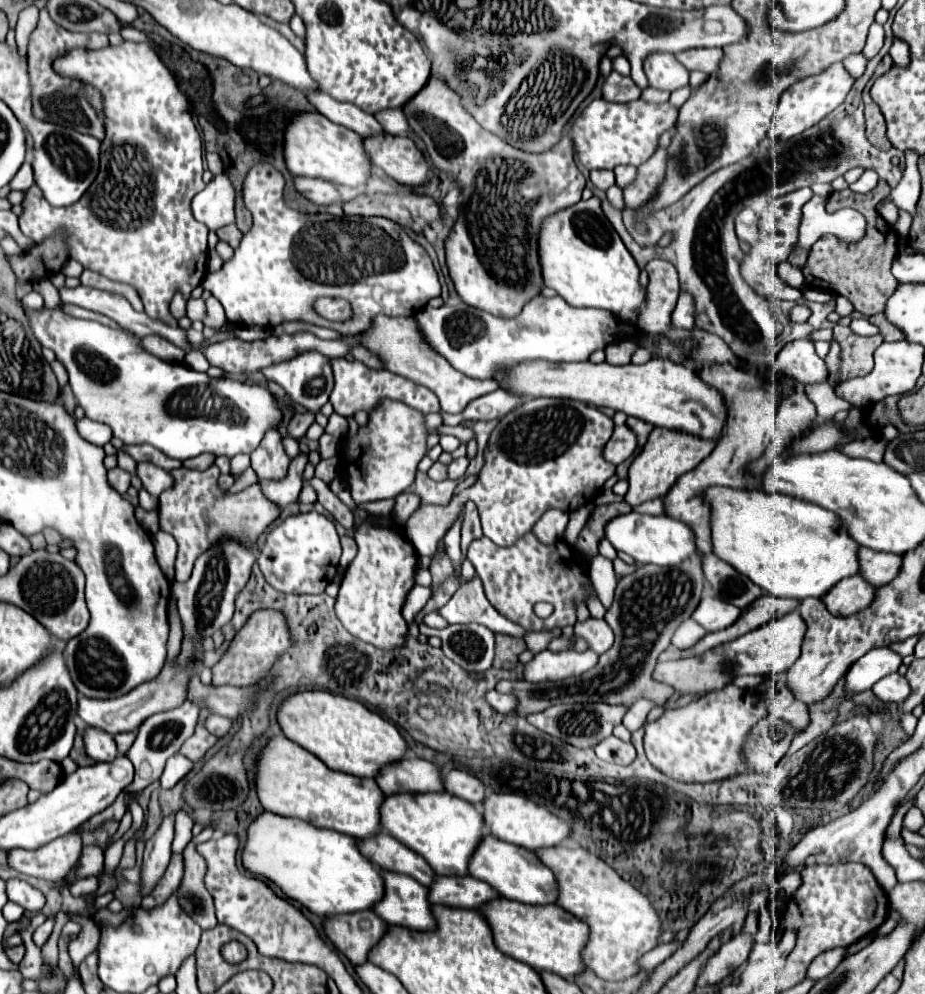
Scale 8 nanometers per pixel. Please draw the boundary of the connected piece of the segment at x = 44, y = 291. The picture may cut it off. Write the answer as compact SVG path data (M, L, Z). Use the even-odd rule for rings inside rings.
M42 279L42 281L34 281L34 291L38 291L44 297L44 309L58 309L61 304L58 289L50 283L50 279Z

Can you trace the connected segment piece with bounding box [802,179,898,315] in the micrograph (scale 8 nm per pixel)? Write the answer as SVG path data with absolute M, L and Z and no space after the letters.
M880 179L876 189L870 193L854 193L850 189L834 191L826 201L826 211L838 211L842 207L852 207L860 211L868 221L866 237L860 243L854 243L852 247L838 247L836 251L832 251L832 235L824 235L814 243L806 265L802 267L804 279L810 287L822 287L822 289L828 287L828 291L834 291L836 295L850 299L854 309L860 311L862 315L882 313L888 297L898 287L896 277L890 273L890 265L898 255L898 239L894 237L894 241L888 241L892 229L888 223L882 221L882 217L876 211L876 205L888 193L890 193L890 185L886 185L884 179Z

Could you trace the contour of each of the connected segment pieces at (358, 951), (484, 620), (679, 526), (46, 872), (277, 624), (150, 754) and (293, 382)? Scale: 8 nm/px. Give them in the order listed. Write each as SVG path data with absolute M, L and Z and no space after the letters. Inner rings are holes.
M354 913L354 917L330 917L324 921L328 939L342 951L352 965L364 965L368 953L386 935L388 923L376 913Z
M474 577L468 583L462 583L454 597L438 609L438 613L450 623L480 623L494 633L510 635L510 637L524 637L526 629L506 617L502 617L486 599L482 591L482 581Z
M630 511L626 515L614 517L606 525L606 539L614 545L616 551L628 553L640 565L646 565L646 563L660 565L660 567L680 565L682 561L686 561L698 553L696 537L694 537L692 529L686 523L676 521L668 515L652 517L652 515L640 515L636 511Z
M68 833L66 837L58 837L34 851L28 849L8 851L8 865L24 875L58 881L66 877L66 873L78 861L80 853L82 853L80 835Z
M264 609L256 611L246 625L236 633L228 653L212 667L212 685L254 685L264 679L274 663L294 645L294 637L288 627L288 619L282 611Z
M186 701L182 707L178 709L172 709L170 713L154 713L152 717L148 717L140 729L138 729L138 737L134 741L134 747L126 753L126 757L136 763L136 775L134 775L133 782L130 783L130 787L124 789L124 793L136 793L136 791L142 791L142 789L148 787L150 783L158 781L160 775L162 775L162 769L164 769L164 763L170 755L174 755L180 745L192 735L194 731L194 725L198 721L198 705L194 701Z
M302 353L302 357L294 357L290 361L282 361L282 365L262 369L262 373L268 377L268 381L278 383L294 403L302 405L304 409L312 411L314 415L320 415L320 409L328 401L332 387L334 387L330 359L322 357L322 353Z

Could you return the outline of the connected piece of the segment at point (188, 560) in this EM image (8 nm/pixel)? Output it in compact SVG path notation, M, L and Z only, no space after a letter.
M216 465L202 473L186 467L170 473L174 475L174 489L168 489L158 497L158 517L160 529L170 533L178 543L176 581L180 583L188 581L194 561L210 547L210 541L214 541L222 529L246 529L246 533L250 533L250 537L256 541L258 535L280 515L280 509L260 493L260 485L252 485L236 495L222 497L222 491L216 487L216 479L220 475Z

